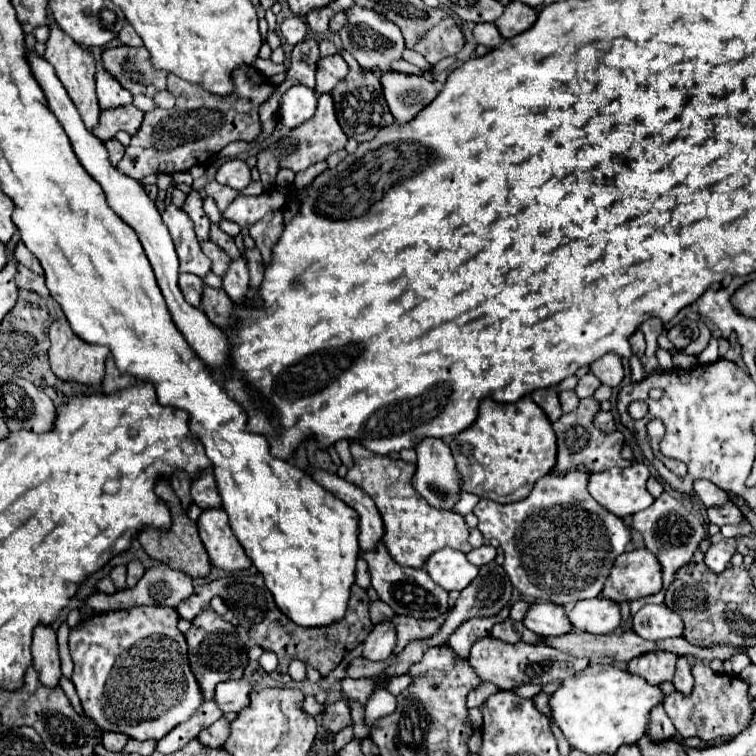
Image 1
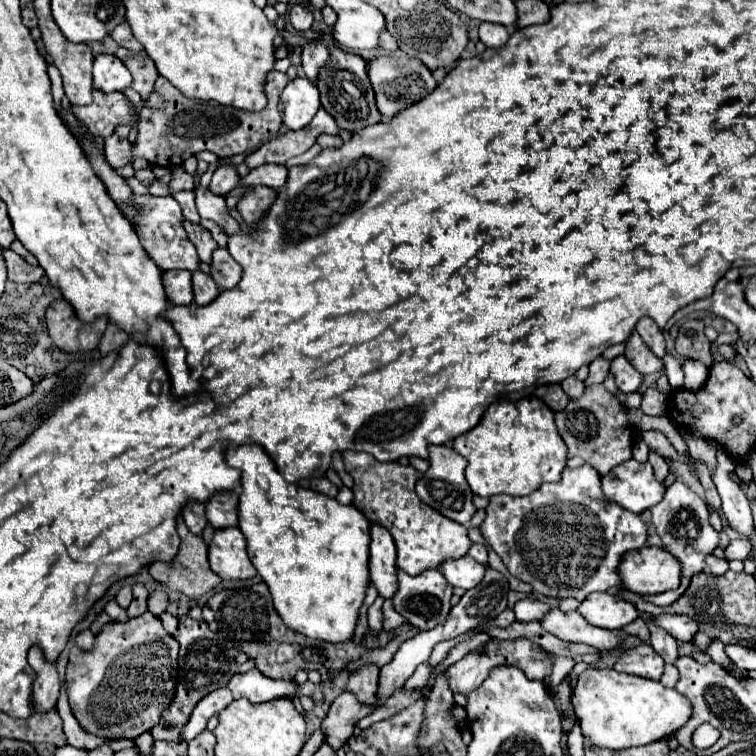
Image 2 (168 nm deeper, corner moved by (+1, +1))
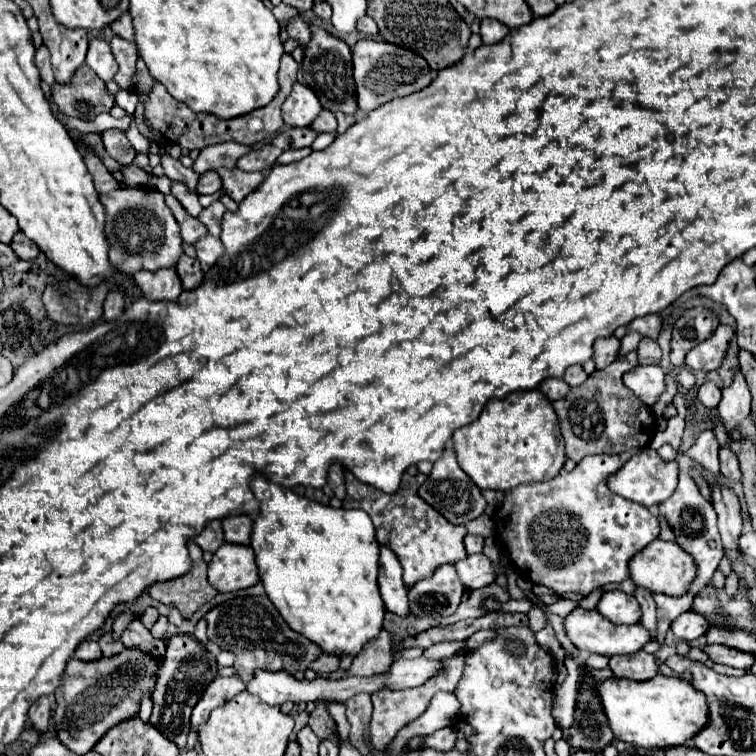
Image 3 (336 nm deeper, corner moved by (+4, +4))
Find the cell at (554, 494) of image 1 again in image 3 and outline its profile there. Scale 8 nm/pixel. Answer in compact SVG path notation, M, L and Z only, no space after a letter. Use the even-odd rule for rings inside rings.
M626 451L624 455L584 457L574 467L574 471L562 469L552 481L520 485L506 493L502 507L496 511L496 529L500 541L510 553L512 563L524 577L528 577L532 583L554 589L558 595L568 591L588 595L606 583L620 583L624 579L630 579L630 559L660 533L658 517L654 517L648 507L612 493L606 485L606 479L614 475L618 467L622 467L632 457L632 453L634 451Z

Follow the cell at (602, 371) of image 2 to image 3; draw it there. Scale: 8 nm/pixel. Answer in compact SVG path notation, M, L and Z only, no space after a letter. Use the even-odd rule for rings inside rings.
M614 335L608 339L596 339L594 343L594 361L596 361L596 369L604 369L610 363L614 363L618 359L620 353L620 339L616 339Z

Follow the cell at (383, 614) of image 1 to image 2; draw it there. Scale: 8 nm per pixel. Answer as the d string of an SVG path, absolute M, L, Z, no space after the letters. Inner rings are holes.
M385 600L385 602L383 602L383 628L385 628L385 630L395 630L395 628L401 626L403 622L405 622L405 618L393 610L391 600Z

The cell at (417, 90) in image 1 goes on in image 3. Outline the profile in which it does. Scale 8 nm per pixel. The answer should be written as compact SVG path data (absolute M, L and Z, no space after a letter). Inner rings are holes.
M360 39L352 47L354 61L354 83L356 83L356 103L362 113L370 113L372 109L392 101L394 97L404 97L416 93L430 85L432 75L428 63L414 51L392 45L388 41L376 39Z

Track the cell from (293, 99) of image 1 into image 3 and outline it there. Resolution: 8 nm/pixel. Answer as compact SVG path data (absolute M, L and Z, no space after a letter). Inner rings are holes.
M294 83L290 97L282 105L282 119L290 127L308 127L320 111L322 105L314 91L302 83Z

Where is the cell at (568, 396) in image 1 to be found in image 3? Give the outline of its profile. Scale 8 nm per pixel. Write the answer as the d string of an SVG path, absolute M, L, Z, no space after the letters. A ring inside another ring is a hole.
M570 365L570 367L566 369L566 373L564 373L564 381L566 381L570 387L576 387L576 385L584 383L586 379L588 379L588 375L584 373L582 365Z

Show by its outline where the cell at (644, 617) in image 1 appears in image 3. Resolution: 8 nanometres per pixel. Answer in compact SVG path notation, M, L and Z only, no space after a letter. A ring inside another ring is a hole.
M694 611L682 613L682 615L672 623L674 635L680 637L680 639L686 639L686 641L694 641L694 639L702 637L702 635L708 631L708 627L710 627L708 619L704 619L700 613L694 613Z

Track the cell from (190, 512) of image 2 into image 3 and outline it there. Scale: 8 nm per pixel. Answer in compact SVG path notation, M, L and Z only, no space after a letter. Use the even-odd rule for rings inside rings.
M212 521L194 541L198 543L198 547L200 547L202 551L216 553L216 549L224 543L224 533L222 533L220 521Z

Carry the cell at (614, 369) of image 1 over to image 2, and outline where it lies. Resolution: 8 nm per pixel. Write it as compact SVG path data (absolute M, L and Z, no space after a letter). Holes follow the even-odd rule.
M615 356L609 372L615 376L615 384L621 392L635 392L641 384L641 374L627 362L625 356Z

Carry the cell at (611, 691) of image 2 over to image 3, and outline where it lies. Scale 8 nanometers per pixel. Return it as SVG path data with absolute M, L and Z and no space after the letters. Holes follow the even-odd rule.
M658 673L654 679L640 683L612 677L600 683L598 693L616 739L634 747L666 749L684 745L710 721L706 695L702 695L702 691L696 691L692 683L676 677L664 677Z

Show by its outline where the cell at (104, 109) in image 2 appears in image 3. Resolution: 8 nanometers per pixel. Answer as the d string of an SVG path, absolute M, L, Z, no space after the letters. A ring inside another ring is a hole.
M88 65L78 67L70 83L54 83L52 99L62 113L84 121L110 111L114 105L114 95L106 91L104 81Z

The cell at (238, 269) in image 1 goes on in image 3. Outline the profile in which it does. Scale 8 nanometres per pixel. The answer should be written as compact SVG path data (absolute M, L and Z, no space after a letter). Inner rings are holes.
M204 235L202 239L198 239L194 243L194 249L196 249L196 257L198 257L198 261L200 261L200 265L202 265L204 271L208 271L212 267L212 263L216 263L216 259L224 251L220 239L216 239L212 235Z

